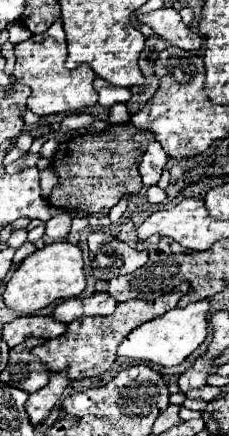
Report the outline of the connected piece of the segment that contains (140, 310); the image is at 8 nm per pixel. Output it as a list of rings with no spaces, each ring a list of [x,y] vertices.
[[[162,295],[152,301],[144,299],[130,299],[126,303],[118,303],[116,311],[106,317],[84,317],[76,319],[74,323],[68,325],[66,333],[54,339],[44,341],[34,349],[36,357],[40,357],[50,371],[68,371],[70,379],[84,379],[84,377],[94,377],[102,375],[106,369],[116,359],[116,347],[122,341],[124,335],[128,335],[132,329],[136,329],[140,323],[146,323],[170,309],[176,307],[176,301],[168,303],[168,295]]]

